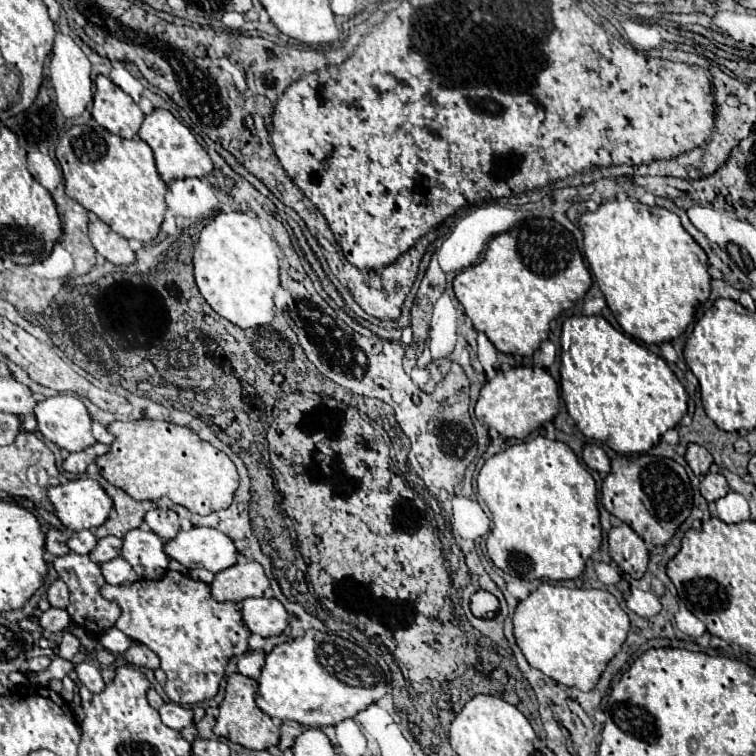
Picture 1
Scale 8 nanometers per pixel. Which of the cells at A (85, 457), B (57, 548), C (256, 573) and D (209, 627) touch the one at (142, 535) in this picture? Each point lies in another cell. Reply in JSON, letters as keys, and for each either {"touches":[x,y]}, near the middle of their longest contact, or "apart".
{"A":"apart","B":"apart","C":"apart","D":{"touches":[155,577]}}

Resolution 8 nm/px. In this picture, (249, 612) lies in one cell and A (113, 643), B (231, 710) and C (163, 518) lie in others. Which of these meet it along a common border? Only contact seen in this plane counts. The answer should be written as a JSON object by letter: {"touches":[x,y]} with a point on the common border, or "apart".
{"A":"apart","B":"apart","C":"apart"}

